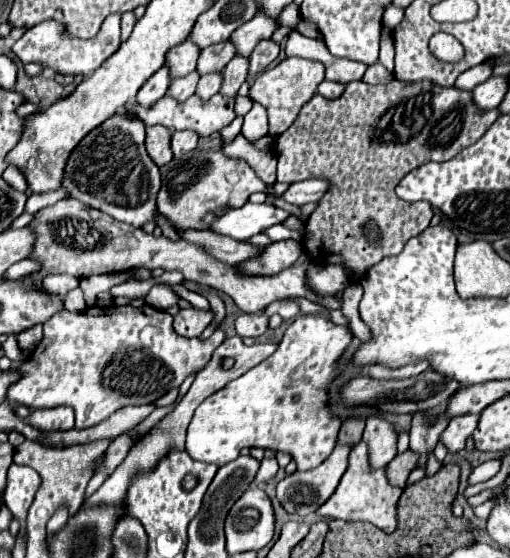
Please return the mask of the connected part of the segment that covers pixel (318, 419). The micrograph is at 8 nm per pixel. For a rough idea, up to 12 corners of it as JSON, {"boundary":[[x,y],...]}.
{"boundary":[[299,316],[261,364],[211,394],[193,460],[245,446],[319,466],[341,420],[329,388],[353,334]]}

